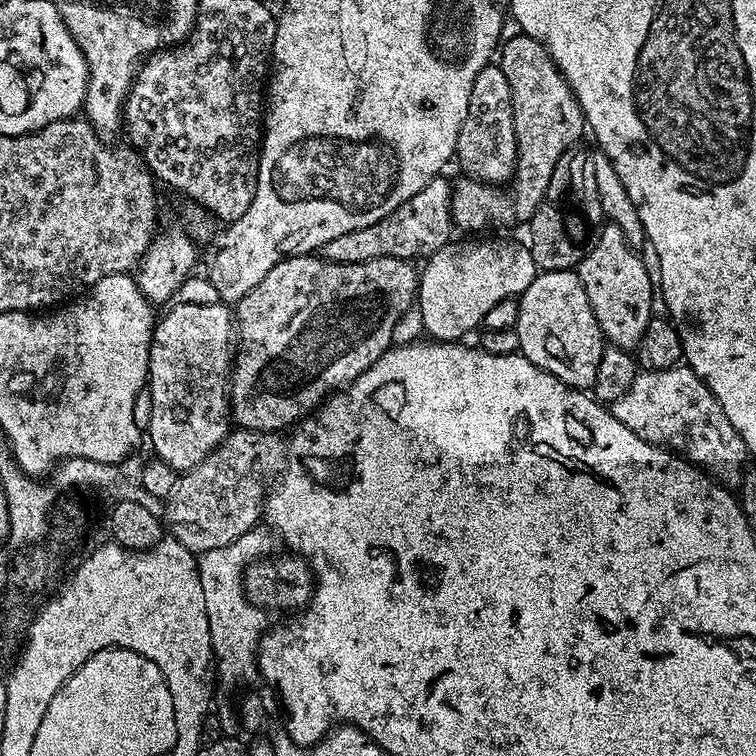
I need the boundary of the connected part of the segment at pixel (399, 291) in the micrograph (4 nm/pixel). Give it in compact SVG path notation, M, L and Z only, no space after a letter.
M301 254L279 260L274 270L270 270L270 274L266 274L266 278L262 278L262 282L258 282L258 286L250 290L250 294L246 294L234 304L234 336L238 343L234 348L234 359L230 369L231 419L235 423L237 420L240 423L239 427L249 432L276 434L279 433L279 428L291 429L301 418L315 412L332 393L353 384L366 370L370 370L370 366L374 366L374 362L378 362L378 358L382 358L384 352L393 347L391 334L394 326L408 309L417 303L419 284L417 265L398 258L374 258L361 264L335 264L316 254Z

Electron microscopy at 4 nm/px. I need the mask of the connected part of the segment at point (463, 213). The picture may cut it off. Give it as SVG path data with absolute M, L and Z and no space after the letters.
M523 34L503 41L498 52L498 63L502 74L506 74L506 82L510 82L516 135L516 171L505 188L471 178L460 178L460 181L452 184L453 225L457 229L473 228L476 234L483 233L480 232L483 228L527 225L530 217L545 203L550 174L554 174L558 158L562 158L568 149L577 147L579 140L576 139L586 132L584 115L576 96L542 42Z

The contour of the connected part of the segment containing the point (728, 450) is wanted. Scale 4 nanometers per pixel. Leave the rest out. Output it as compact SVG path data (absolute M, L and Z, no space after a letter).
M677 366L657 372L637 371L634 386L630 386L622 398L614 401L610 411L618 422L638 434L638 438L683 454L701 472L708 473L719 483L736 486L744 479L750 460L746 442L742 442L738 430L730 426L730 418L726 418L718 398L714 398L706 382L698 378L692 368Z

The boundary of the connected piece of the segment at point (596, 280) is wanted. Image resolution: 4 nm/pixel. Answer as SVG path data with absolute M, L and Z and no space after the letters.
M605 223L599 229L600 237L596 240L596 245L592 249L585 251L581 255L578 265L578 275L582 286L586 290L586 298L590 298L590 306L594 310L594 318L598 318L598 326L604 331L604 339L611 347L626 348L629 350L639 349L642 342L642 334L646 334L646 326L654 318L652 312L652 292L654 296L654 276L648 273L648 268L644 265L641 253L630 247L622 230L618 226Z

